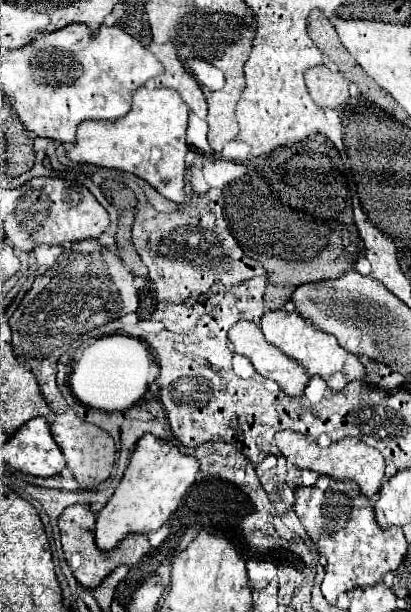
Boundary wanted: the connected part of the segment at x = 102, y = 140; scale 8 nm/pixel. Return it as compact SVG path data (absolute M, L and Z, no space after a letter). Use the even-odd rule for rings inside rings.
M140 87L134 91L134 103L128 115L116 121L86 121L78 125L76 143L66 153L74 163L90 163L106 169L118 169L138 175L148 181L160 195L170 201L184 203L184 157L188 153L186 143L186 127L188 127L188 107L182 97L174 89L146 89Z

